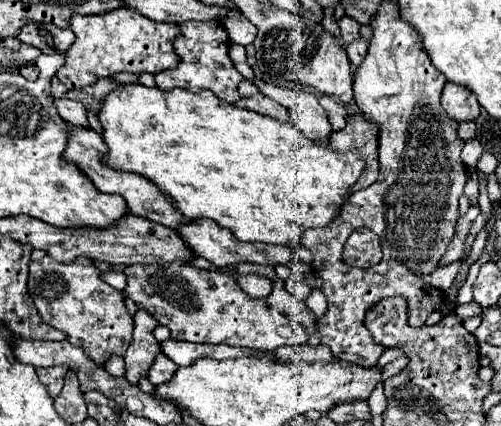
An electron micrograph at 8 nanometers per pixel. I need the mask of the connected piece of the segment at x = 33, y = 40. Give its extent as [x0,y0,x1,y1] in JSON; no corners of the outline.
[18,24,74,54]

